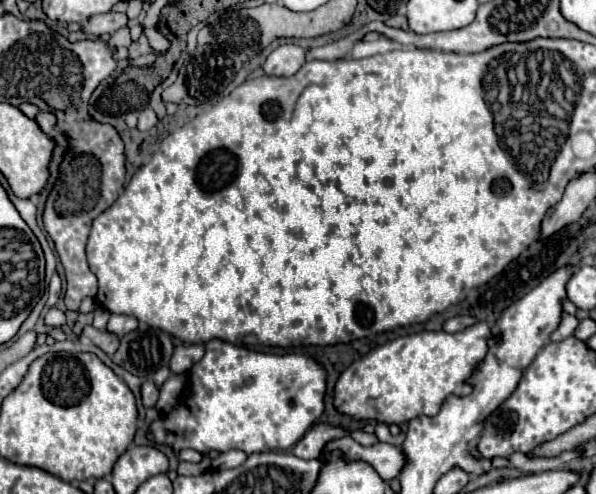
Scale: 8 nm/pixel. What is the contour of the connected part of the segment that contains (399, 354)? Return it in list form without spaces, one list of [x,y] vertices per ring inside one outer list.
[[[476,323],[460,333],[424,331],[398,337],[342,371],[334,387],[334,407],[356,421],[378,421],[384,425],[408,423],[418,415],[432,417],[450,393],[466,393],[470,369],[486,355],[490,327]]]

